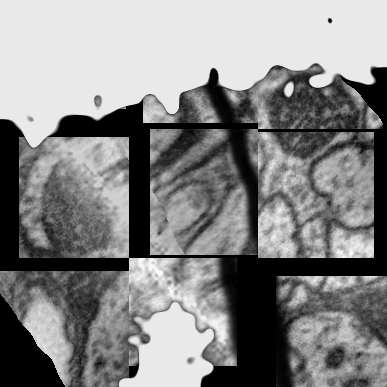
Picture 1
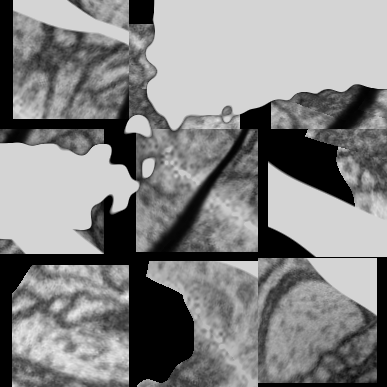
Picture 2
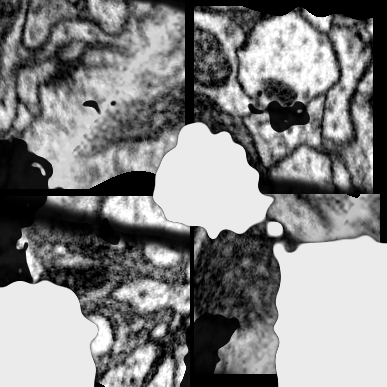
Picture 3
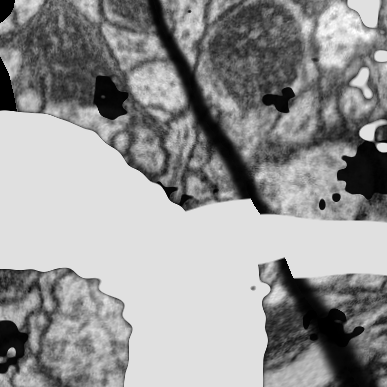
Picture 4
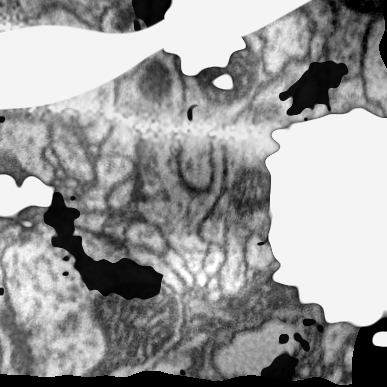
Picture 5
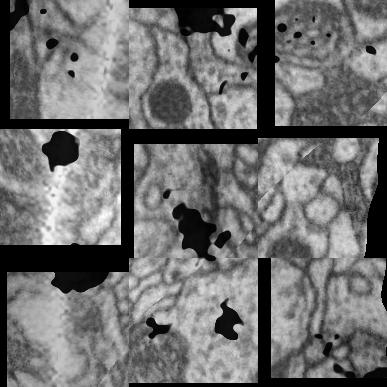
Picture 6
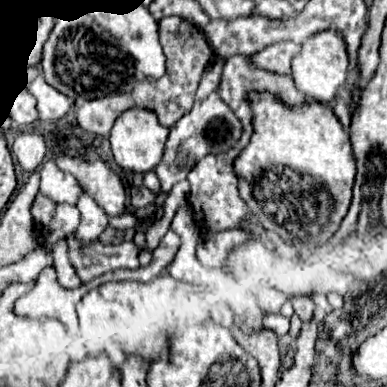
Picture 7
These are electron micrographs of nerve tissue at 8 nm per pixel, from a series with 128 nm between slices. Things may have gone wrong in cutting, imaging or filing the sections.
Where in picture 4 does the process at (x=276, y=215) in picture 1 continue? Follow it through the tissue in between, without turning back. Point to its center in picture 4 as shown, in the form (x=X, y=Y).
(x=164, y=86)

